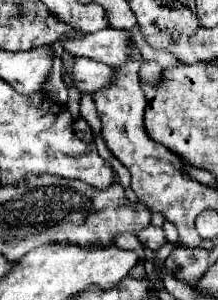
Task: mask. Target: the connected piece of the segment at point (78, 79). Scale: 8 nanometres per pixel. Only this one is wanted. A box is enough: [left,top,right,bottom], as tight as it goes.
[73,57,115,93]

